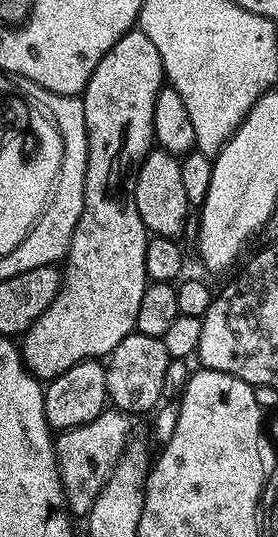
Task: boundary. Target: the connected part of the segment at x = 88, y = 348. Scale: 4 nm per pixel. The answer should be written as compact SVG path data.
M131 31L125 33L124 36L116 42L112 47L112 51L108 51L108 55L104 55L104 59L100 59L100 63L96 67L96 71L92 75L92 79L86 85L86 92L81 94L84 103L84 119L88 127L88 167L86 168L86 182L84 183L84 207L80 219L76 223L76 231L70 240L70 250L66 252L64 258L64 266L61 270L62 283L58 286L58 293L52 299L50 305L40 314L35 321L32 322L30 328L26 330L20 341L20 352L22 361L26 364L27 369L43 383L49 383L55 377L64 375L64 371L68 371L68 367L76 367L76 363L87 359L105 358L114 348L118 346L129 333L135 332L134 324L136 323L136 315L140 311L140 299L144 299L144 291L148 284L148 276L145 267L145 249L148 240L148 230L141 221L140 213L136 207L136 199L134 198L135 177L141 169L141 165L145 163L145 159L155 148L154 140L154 112L158 106L158 95L164 88L164 70L162 68L162 59L160 51L156 49L156 43L152 43L152 39L148 39L148 35L144 35L140 31Z

